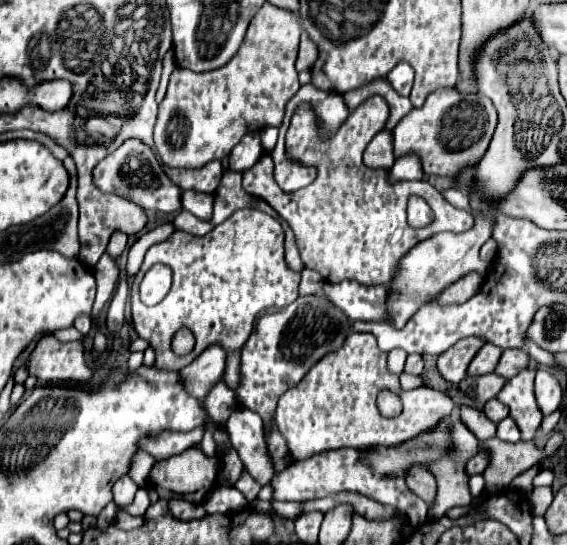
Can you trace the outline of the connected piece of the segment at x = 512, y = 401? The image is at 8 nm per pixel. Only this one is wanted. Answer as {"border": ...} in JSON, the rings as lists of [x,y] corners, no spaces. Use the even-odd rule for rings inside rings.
{"border":[[[525,369],[511,377],[497,395],[497,399],[511,409],[511,417],[521,431],[521,441],[533,441],[543,421],[543,413],[533,393],[533,379],[535,369]]]}

